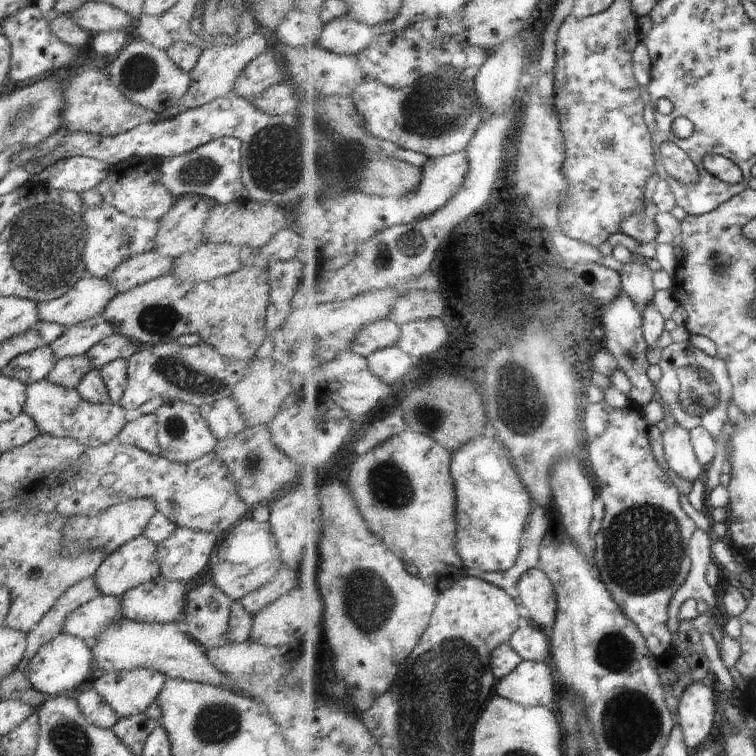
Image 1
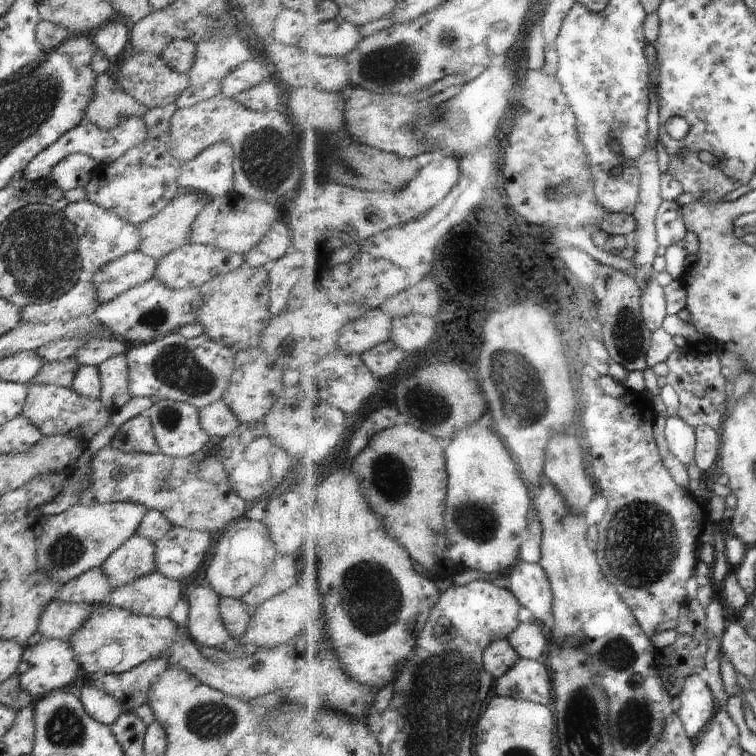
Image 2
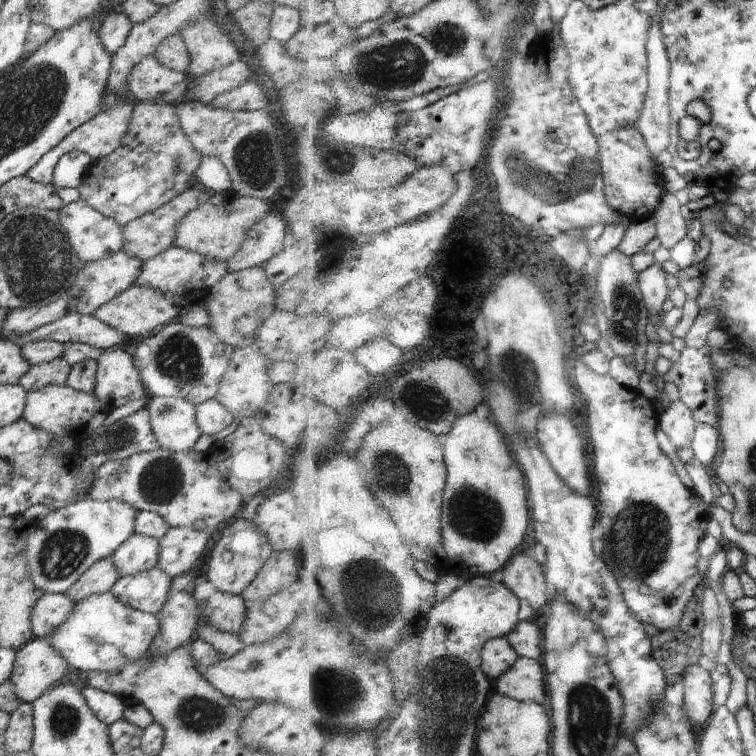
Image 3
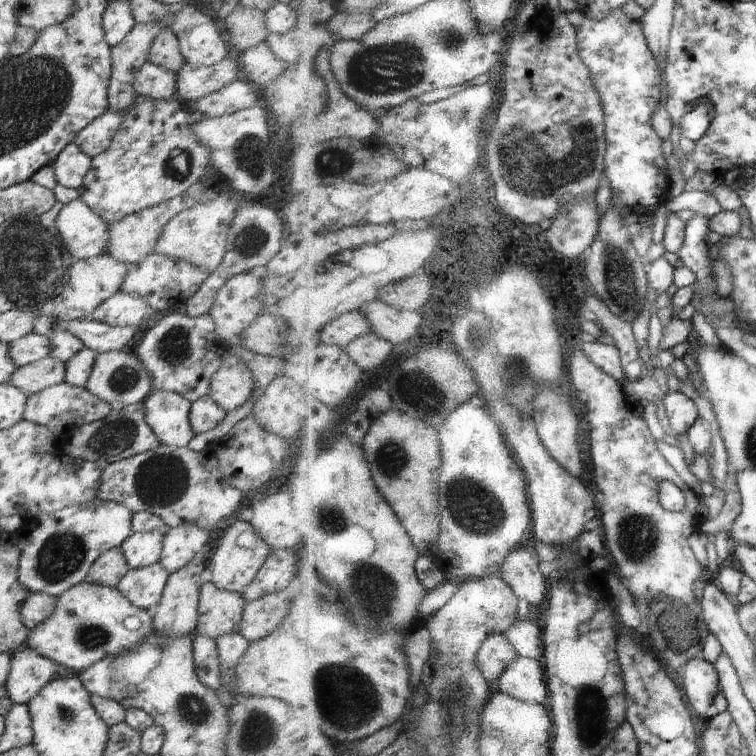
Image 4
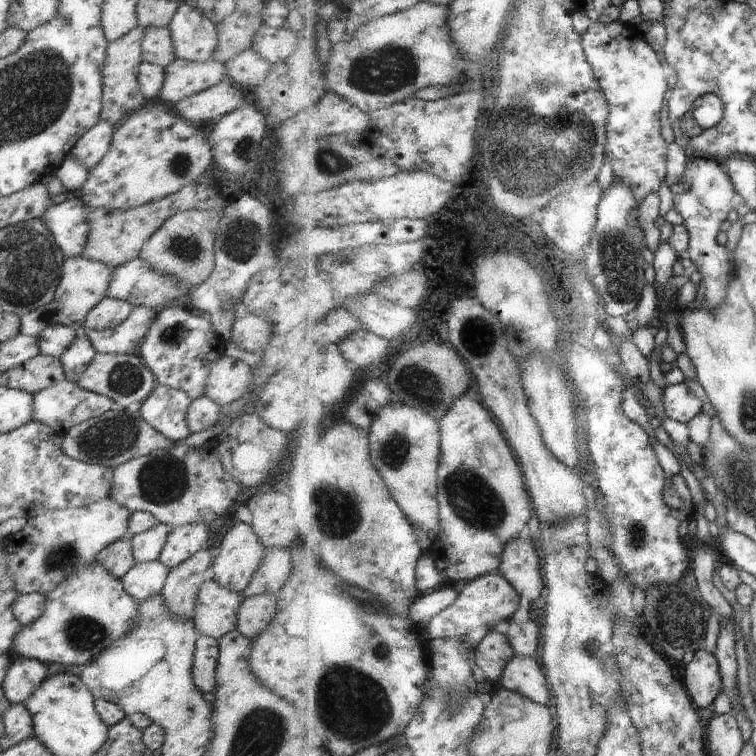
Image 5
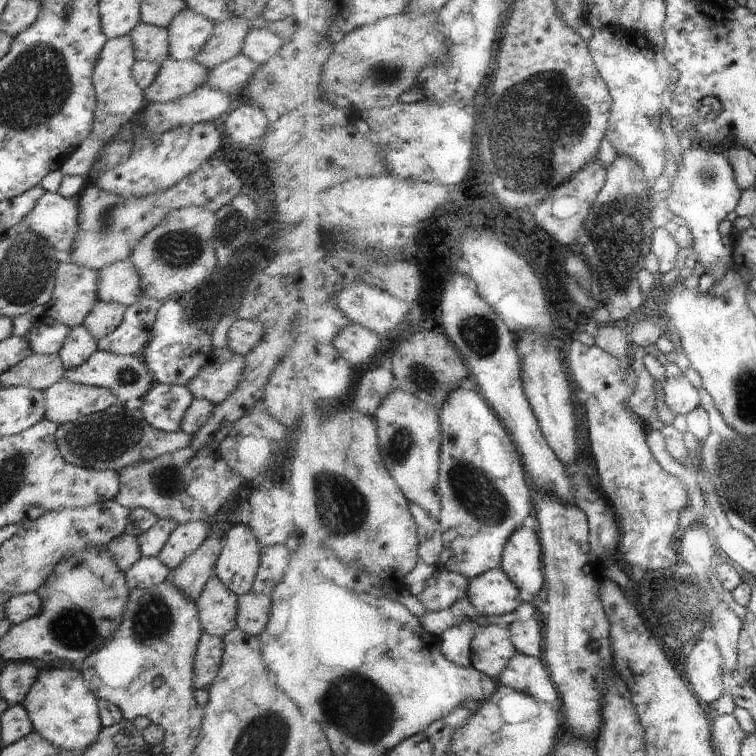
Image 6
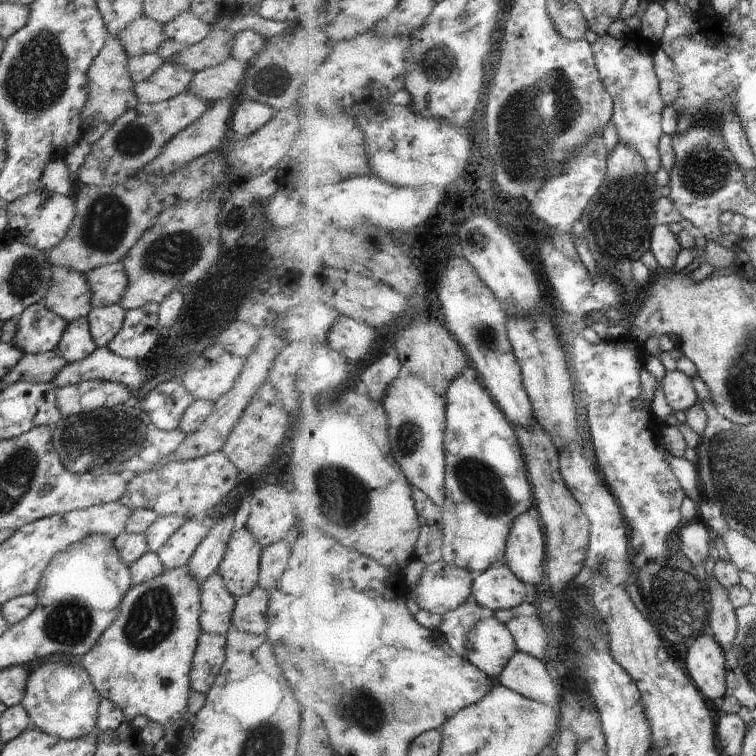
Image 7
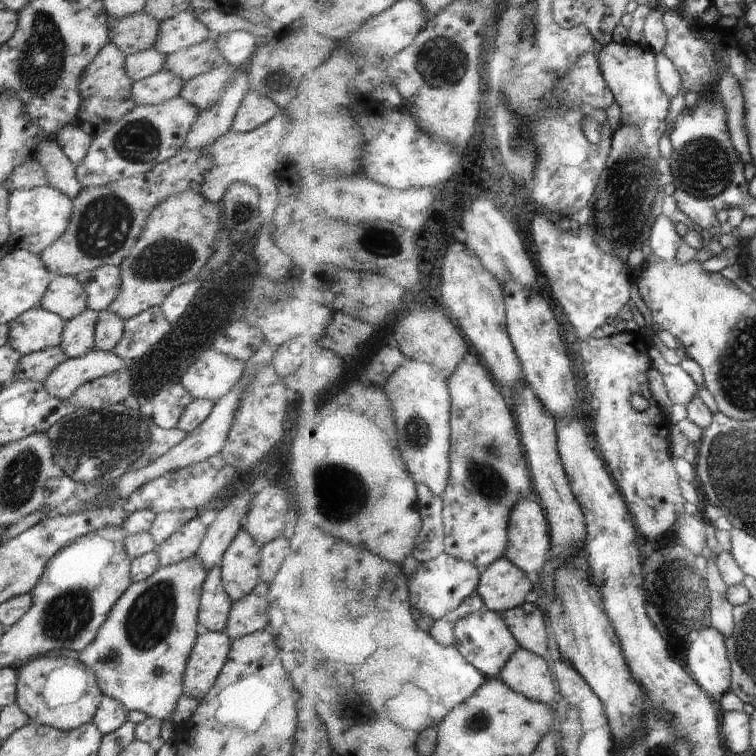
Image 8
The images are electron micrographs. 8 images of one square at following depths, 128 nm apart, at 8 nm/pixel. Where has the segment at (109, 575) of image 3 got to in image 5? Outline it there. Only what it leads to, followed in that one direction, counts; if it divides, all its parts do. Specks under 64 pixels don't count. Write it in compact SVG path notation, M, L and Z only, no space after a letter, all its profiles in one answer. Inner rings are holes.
M127 535L122 540L116 540L96 557L96 561L114 578L121 579L136 564L130 539L131 537Z

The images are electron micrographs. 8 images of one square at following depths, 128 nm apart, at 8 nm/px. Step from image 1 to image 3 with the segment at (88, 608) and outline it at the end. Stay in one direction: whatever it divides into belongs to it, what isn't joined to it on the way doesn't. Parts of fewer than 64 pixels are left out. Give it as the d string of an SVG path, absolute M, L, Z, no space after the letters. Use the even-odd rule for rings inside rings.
M44 593L30 612L34 638L44 639L52 632L52 628L64 624L70 612L74 610L74 604L75 602L66 594Z

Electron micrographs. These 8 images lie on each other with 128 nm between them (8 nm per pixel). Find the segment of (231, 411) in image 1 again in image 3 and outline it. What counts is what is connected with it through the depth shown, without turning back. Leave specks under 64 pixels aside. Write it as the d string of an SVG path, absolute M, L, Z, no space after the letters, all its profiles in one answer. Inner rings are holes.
M215 398L195 406L196 426L204 435L214 435L230 426L235 416Z

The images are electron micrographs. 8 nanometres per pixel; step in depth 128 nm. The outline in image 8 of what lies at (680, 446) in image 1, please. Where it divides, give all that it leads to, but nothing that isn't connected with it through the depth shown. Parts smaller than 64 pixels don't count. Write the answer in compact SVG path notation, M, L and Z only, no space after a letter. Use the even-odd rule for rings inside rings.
M666 362L666 364L660 364L658 370L664 372L671 402L688 406L700 390L694 377L681 364L670 365Z

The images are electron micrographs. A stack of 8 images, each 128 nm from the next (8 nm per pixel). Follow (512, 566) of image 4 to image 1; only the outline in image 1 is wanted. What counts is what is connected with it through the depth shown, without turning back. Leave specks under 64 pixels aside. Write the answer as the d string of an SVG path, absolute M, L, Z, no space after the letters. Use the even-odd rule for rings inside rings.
M540 567L522 574L518 582L520 604L530 612L531 623L554 628L559 615L559 596L549 573Z

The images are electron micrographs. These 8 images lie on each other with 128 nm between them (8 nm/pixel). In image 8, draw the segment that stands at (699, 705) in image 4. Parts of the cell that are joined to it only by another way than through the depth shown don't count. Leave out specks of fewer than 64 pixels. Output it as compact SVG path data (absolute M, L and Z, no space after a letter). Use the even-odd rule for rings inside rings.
M716 626L704 628L689 646L686 663L694 678L719 701L733 687L733 661L726 634Z

